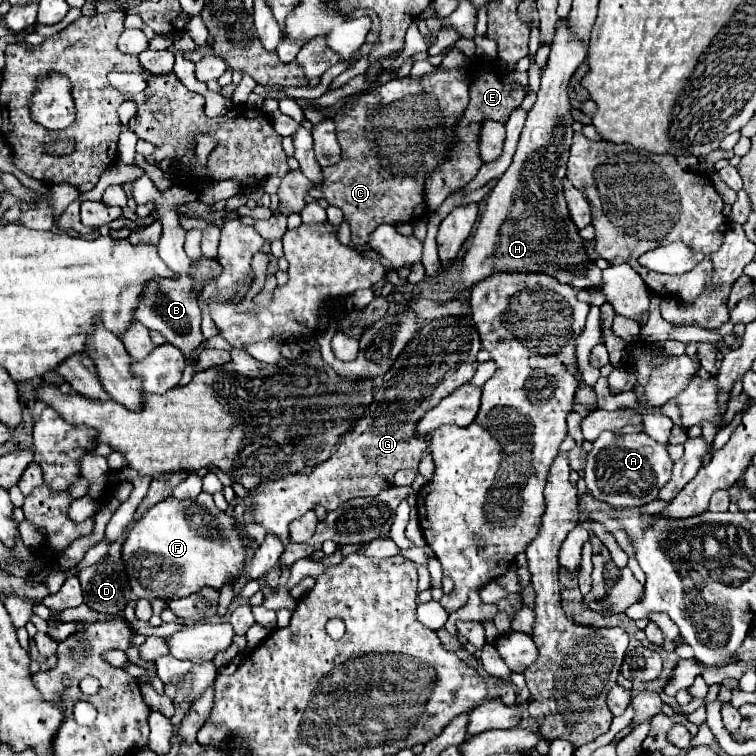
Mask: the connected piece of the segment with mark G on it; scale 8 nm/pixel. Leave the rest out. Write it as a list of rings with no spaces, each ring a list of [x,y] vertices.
[[[445,316],[437,320],[425,320],[425,326],[413,336],[413,340],[405,346],[405,352],[395,360],[393,368],[383,376],[381,388],[375,392],[373,404],[365,412],[365,416],[347,432],[343,434],[335,454],[313,468],[311,474],[289,474],[279,480],[265,480],[255,492],[253,492],[253,516],[259,526],[263,526],[269,532],[275,532],[283,544],[289,544],[289,532],[287,526],[297,516],[303,516],[305,512],[313,510],[315,506],[323,506],[325,510],[339,508],[345,500],[359,498],[359,496],[377,496],[381,490],[393,486],[393,474],[401,468],[417,468],[419,460],[429,452],[427,436],[409,436],[413,432],[413,424],[421,418],[421,412],[427,412],[433,408],[433,404],[439,404],[445,396],[449,396],[455,388],[467,384],[477,370],[477,352],[481,350],[479,332],[475,324],[465,316]]]

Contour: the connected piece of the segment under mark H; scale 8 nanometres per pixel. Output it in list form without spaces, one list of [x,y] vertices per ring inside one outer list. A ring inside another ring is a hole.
[[[567,18],[557,26],[551,54],[541,76],[541,90],[535,106],[527,114],[527,122],[513,156],[511,166],[487,198],[487,210],[477,226],[475,240],[461,262],[461,286],[473,286],[493,272],[501,270],[537,270],[565,282],[577,290],[601,286],[601,270],[591,266],[583,254],[583,242],[569,220],[563,198],[561,180],[565,178],[567,158],[573,138],[573,116],[567,84],[577,66],[587,58],[581,40],[569,36]]]

